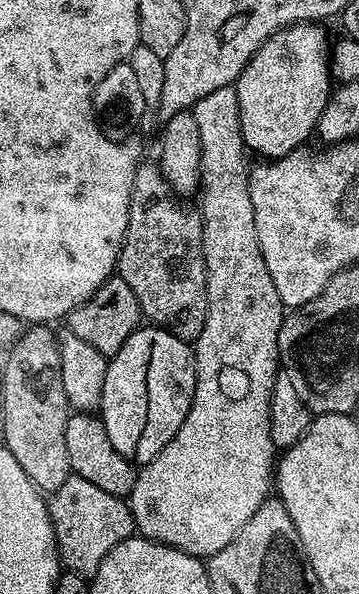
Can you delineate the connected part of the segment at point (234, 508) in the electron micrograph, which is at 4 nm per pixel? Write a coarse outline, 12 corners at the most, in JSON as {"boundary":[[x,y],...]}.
{"boundary":[[236,87],[199,98],[207,314],[134,529],[215,558],[271,492],[287,309]]}

